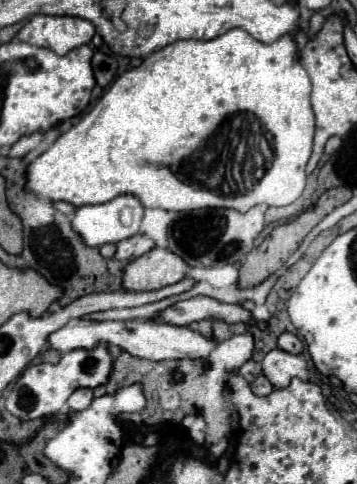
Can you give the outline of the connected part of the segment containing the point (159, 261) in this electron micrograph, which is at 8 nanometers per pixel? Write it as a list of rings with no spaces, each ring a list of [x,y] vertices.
[[[153,248],[151,252],[135,258],[123,268],[125,290],[157,290],[179,282],[189,272],[189,266],[173,252],[165,248]]]

